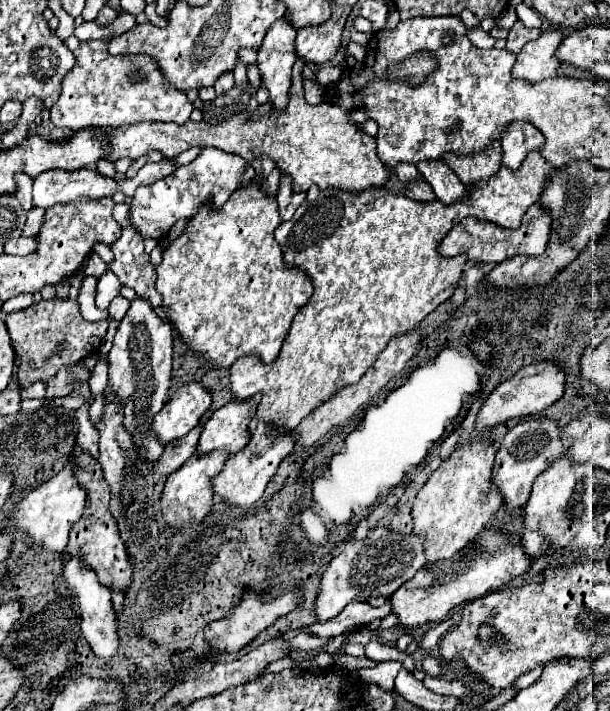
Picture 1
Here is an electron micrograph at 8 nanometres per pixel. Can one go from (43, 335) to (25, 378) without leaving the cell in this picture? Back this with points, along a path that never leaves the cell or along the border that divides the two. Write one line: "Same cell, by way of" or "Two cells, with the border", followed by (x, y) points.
Same cell, by way of (27, 356)

